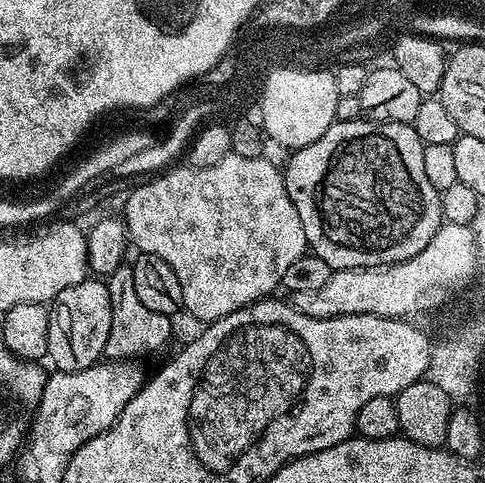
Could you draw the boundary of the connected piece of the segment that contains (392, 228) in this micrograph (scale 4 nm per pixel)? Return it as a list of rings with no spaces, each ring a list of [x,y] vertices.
[[[358,119],[356,121],[336,120],[315,143],[307,143],[307,147],[294,149],[289,154],[289,161],[283,167],[283,176],[287,195],[291,195],[291,203],[295,203],[295,211],[299,211],[299,223],[303,223],[305,232],[305,244],[323,263],[327,263],[334,269],[350,269],[351,267],[375,267],[376,265],[394,265],[400,261],[411,259],[411,255],[419,255],[437,230],[443,224],[441,216],[441,194],[435,187],[431,187],[431,182],[427,180],[427,174],[423,171],[423,151],[425,150],[419,135],[414,131],[412,124],[391,123],[390,121],[370,121],[368,119]]]

